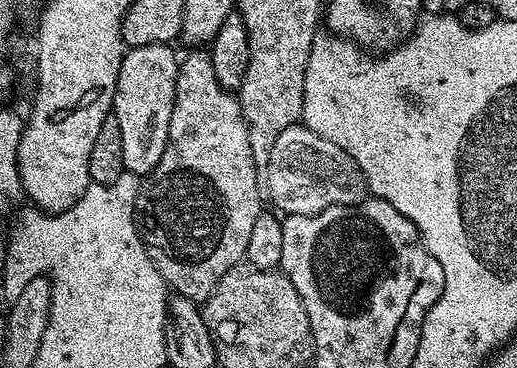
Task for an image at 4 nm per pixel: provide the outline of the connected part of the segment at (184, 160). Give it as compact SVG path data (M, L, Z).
M193 48L189 55L180 59L177 68L177 87L175 88L175 104L171 112L171 128L169 129L169 139L167 148L163 148L163 156L159 156L159 164L151 173L144 175L137 191L137 209L135 217L139 223L139 238L143 243L149 258L155 264L155 268L161 273L161 279L165 281L166 287L170 291L183 295L195 303L203 304L215 292L215 284L231 268L242 265L245 253L247 252L247 240L251 237L251 227L255 224L255 216L263 213L261 198L263 202L263 190L259 185L259 175L253 157L251 156L251 140L247 132L245 117L241 111L241 103L236 93L224 90L215 80L215 68L211 68L211 60L208 53L201 48Z

